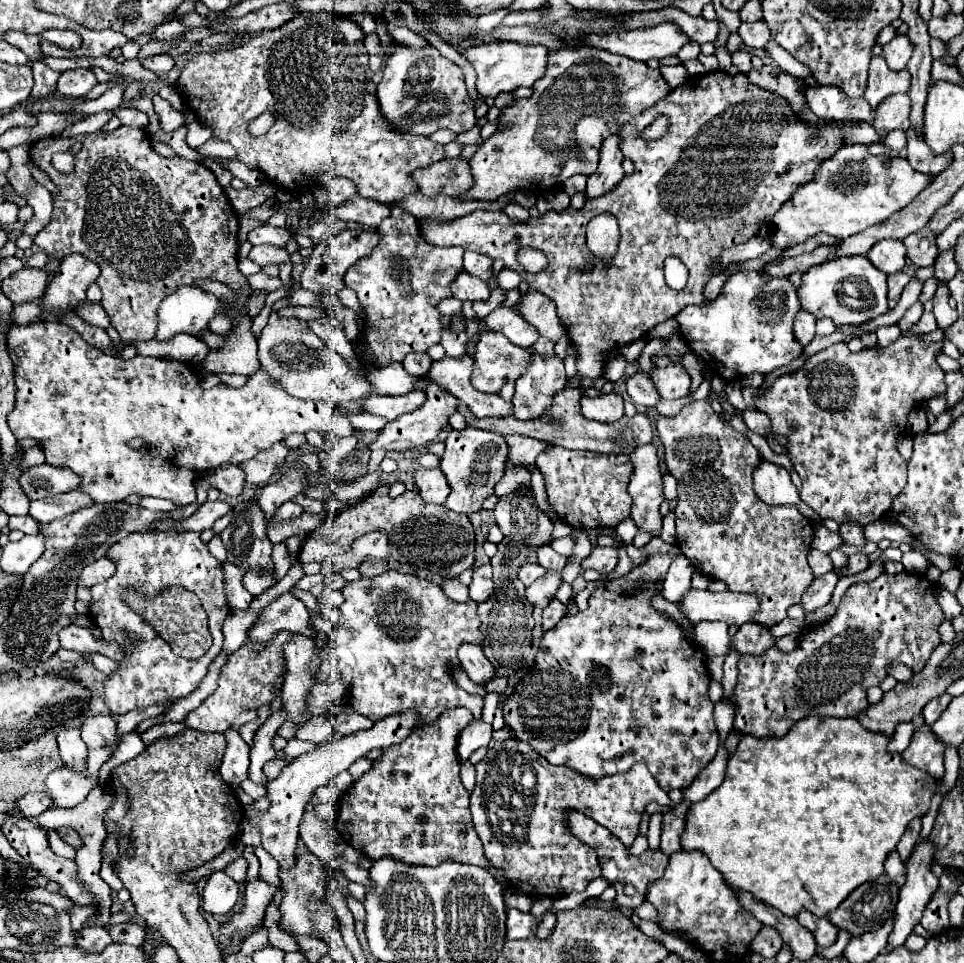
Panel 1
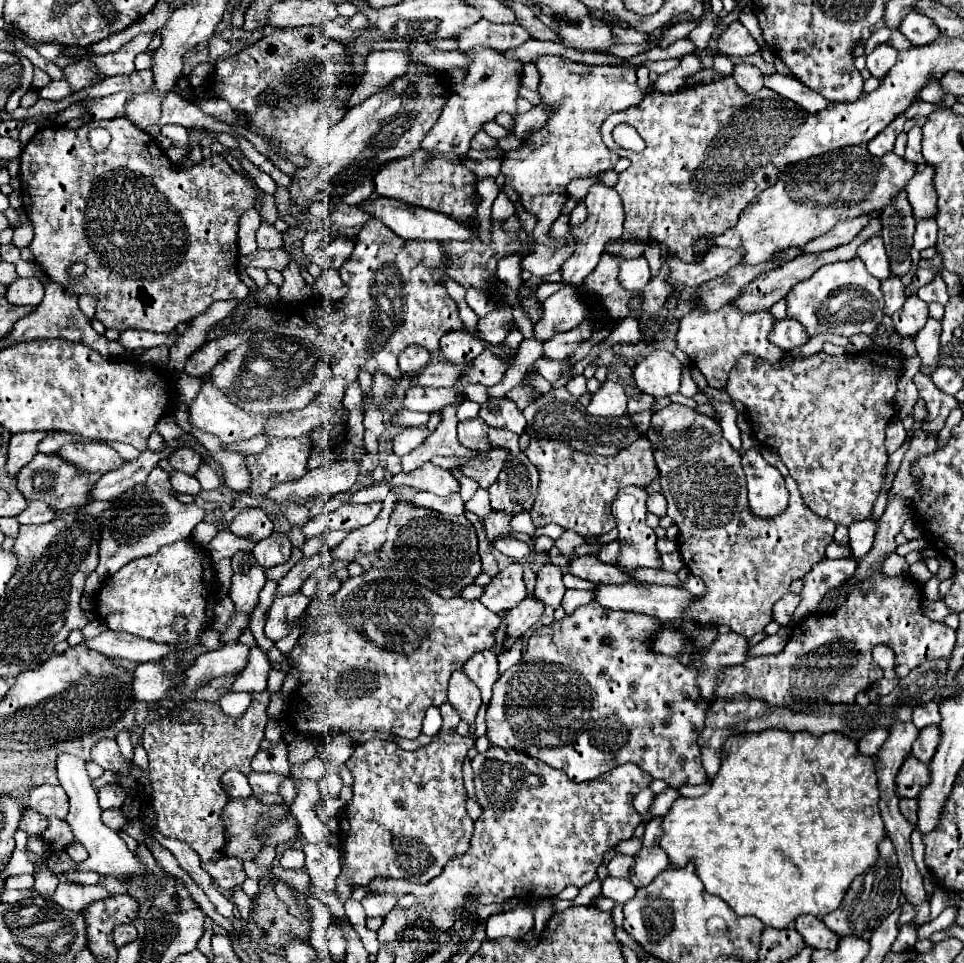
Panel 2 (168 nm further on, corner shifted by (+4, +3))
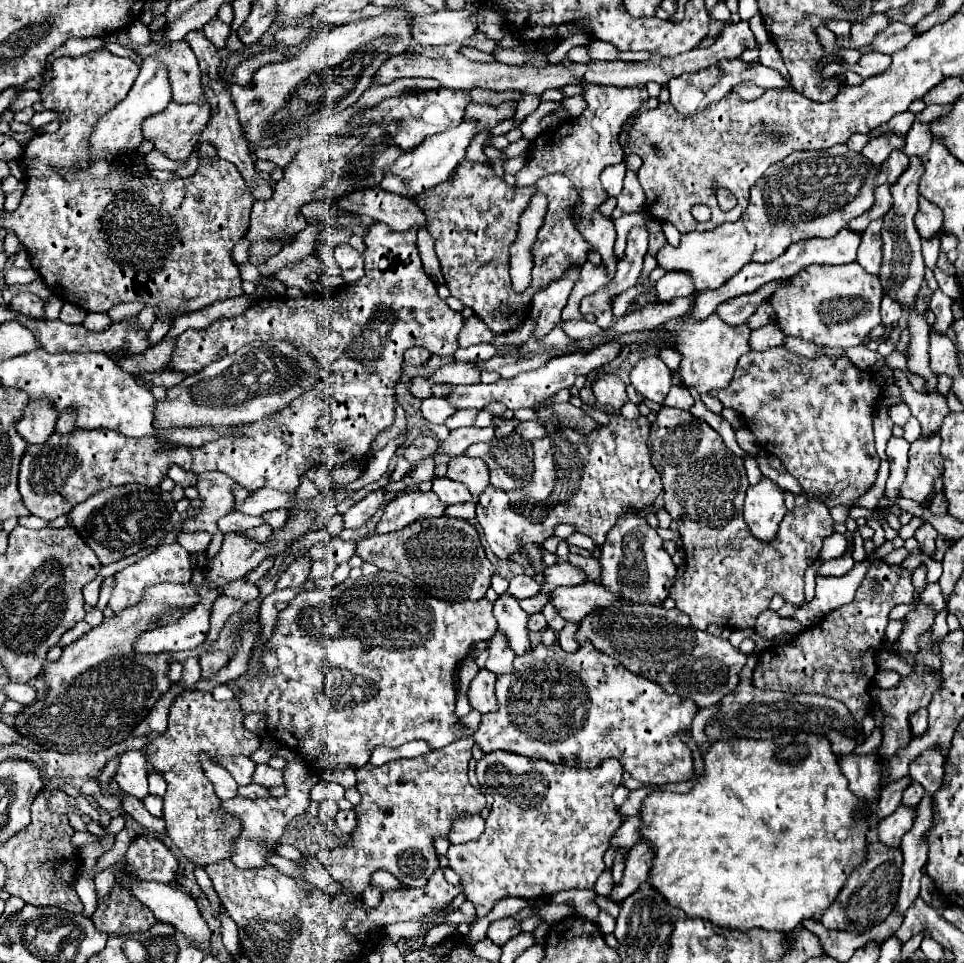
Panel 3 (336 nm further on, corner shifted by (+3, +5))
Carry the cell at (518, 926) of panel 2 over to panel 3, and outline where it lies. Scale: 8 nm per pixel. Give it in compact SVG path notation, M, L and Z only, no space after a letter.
M515 918L495 920L495 922L491 922L491 926L485 932L485 936L497 946L503 946L507 940L515 938L517 934L519 934L519 922Z

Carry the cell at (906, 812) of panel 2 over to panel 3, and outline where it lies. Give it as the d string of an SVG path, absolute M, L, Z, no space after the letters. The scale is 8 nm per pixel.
M911 782L911 784L907 786L905 794L903 794L903 804L905 804L905 806L917 806L917 804L921 802L923 794L925 794L923 786L921 786L919 782Z

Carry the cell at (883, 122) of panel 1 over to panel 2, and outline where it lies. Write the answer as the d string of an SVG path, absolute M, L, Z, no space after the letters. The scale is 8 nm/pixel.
M900 114L900 116L896 116L896 120L894 120L892 124L888 124L888 128L884 128L884 132L880 132L880 136L874 136L874 138L868 142L870 154L882 156L882 154L890 152L892 146L894 146L896 136L898 136L898 134L902 132L902 128L904 128L904 122L906 122L906 116Z

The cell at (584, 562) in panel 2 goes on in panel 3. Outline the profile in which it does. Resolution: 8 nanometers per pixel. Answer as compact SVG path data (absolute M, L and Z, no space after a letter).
M559 562L557 566L551 566L545 570L541 592L549 594L557 586L579 586L583 582L585 582L585 574L577 566L569 562Z

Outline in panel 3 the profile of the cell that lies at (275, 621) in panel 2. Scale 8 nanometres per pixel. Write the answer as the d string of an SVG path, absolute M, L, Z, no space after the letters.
M299 556L295 558L287 570L279 576L279 582L277 582L277 588L291 588L291 586L301 586L307 576L309 576L309 568L311 568L311 562L309 558L305 556Z

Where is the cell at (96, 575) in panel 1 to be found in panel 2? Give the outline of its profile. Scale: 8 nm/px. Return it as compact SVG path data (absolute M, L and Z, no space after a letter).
M156 466L148 474L148 482L146 482L150 488L150 496L132 496L130 500L116 498L112 500L116 508L98 516L102 520L102 540L100 540L100 552L98 552L100 560L96 572L102 578L112 576L114 572L118 572L122 566L126 566L136 558L158 552L160 546L172 544L180 538L188 538L190 532L196 528L196 524L204 520L206 516L204 508L196 504L184 506L174 496L166 494L166 478L168 472Z

